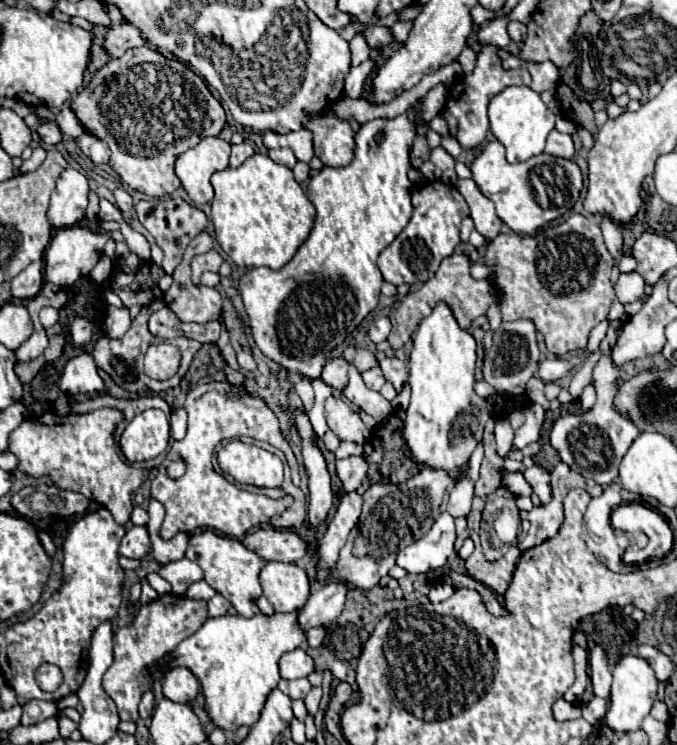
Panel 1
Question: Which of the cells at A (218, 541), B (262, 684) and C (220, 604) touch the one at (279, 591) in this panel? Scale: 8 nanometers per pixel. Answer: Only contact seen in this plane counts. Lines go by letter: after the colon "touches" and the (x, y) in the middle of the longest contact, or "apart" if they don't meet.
A: touches (259, 579)
B: touches (289, 611)
C: apart

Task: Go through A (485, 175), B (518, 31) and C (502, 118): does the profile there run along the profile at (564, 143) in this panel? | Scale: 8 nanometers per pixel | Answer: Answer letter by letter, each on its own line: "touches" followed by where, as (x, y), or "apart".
A: touches (558, 156)
B: apart
C: touches (546, 139)

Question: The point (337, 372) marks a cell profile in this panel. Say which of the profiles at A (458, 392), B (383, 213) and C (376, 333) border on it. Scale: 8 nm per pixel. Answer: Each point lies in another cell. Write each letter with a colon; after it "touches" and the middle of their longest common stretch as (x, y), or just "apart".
A: apart
B: touches (324, 366)
C: apart

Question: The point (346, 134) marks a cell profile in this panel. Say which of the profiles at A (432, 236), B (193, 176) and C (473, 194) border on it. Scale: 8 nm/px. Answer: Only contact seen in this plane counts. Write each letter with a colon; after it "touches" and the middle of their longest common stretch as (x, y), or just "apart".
A: apart
B: apart
C: apart

